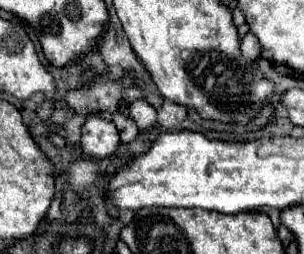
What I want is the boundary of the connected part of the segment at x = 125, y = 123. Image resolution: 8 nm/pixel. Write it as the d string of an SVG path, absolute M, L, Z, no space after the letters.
M113 113L113 115L111 115L111 121L115 123L115 127L117 127L117 131L119 131L121 143L131 143L131 141L137 137L139 129L137 129L137 125L135 125L133 119L123 117L121 113Z

